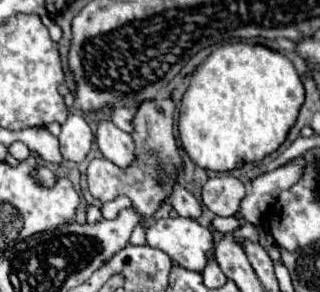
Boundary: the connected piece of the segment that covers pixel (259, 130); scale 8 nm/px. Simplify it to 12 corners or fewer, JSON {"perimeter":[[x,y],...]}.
{"perimeter":[[224,44],[192,74],[178,130],[202,168],[282,146],[304,104],[294,64]]}

